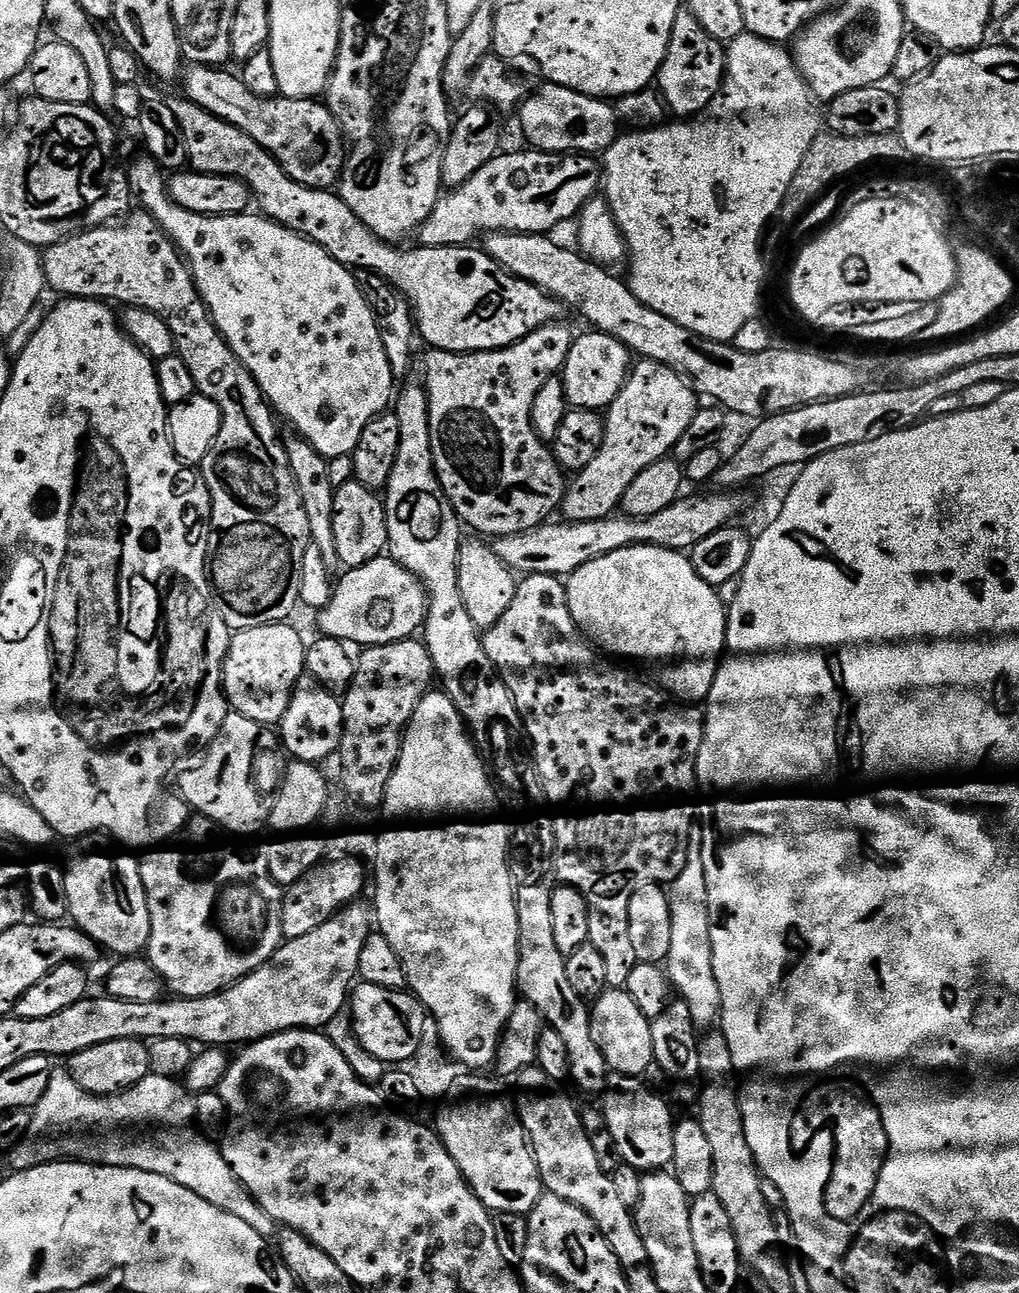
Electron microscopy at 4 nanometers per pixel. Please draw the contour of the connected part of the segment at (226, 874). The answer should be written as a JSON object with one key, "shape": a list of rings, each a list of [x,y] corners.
{"shape":[[[196,814],[191,817],[193,820],[189,822],[188,825],[184,828],[184,833],[181,834],[180,837],[177,835],[175,837],[176,845],[173,848],[164,848],[168,846],[156,846],[151,850],[145,851],[148,852],[145,856],[142,856],[140,860],[140,873],[142,874],[142,886],[146,890],[146,898],[148,899],[148,909],[150,910],[150,938],[148,939],[148,946],[146,949],[146,958],[149,962],[154,966],[154,970],[158,970],[158,974],[164,980],[165,989],[173,997],[176,998],[202,998],[203,996],[209,996],[210,994],[214,994],[215,992],[223,992],[224,989],[229,988],[232,984],[237,984],[239,980],[241,980],[244,976],[250,975],[254,970],[258,970],[261,968],[265,962],[267,962],[272,955],[280,948],[281,944],[284,943],[284,931],[282,930],[282,910],[284,909],[284,892],[282,891],[280,885],[274,882],[274,878],[270,874],[270,866],[268,865],[268,853],[265,851],[263,847],[259,848],[256,844],[251,844],[253,841],[248,838],[241,838],[235,834],[229,834],[224,831],[220,825],[215,824],[210,818],[206,818],[205,816]]]}

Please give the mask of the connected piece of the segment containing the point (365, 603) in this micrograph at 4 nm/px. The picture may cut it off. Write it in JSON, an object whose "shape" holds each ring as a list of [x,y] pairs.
{"shape":[[[385,554],[376,560],[366,562],[357,568],[349,568],[345,576],[335,581],[332,597],[325,608],[319,609],[320,636],[329,636],[342,640],[349,646],[371,646],[374,644],[393,644],[399,640],[415,637],[423,629],[424,616],[428,612],[428,593],[420,579],[410,570],[406,570],[397,560]]]}

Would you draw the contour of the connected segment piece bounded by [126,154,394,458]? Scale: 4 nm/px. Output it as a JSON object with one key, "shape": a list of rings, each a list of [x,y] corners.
{"shape":[[[140,155],[126,168],[133,201],[149,212],[161,230],[176,243],[216,329],[222,338],[226,338],[242,366],[250,370],[275,415],[285,416],[297,428],[293,429],[318,450],[318,454],[329,458],[351,456],[358,446],[358,438],[362,438],[362,430],[366,430],[368,423],[394,400],[390,362],[386,362],[376,316],[360,289],[359,279],[333,256],[326,254],[322,246],[275,224],[263,214],[207,216],[194,214],[186,210],[186,206],[178,206],[168,193],[165,169],[153,156]]]}

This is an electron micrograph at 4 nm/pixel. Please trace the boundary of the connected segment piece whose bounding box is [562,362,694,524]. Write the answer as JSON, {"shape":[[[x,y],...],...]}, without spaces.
{"shape":[[[640,362],[634,370],[629,371],[628,381],[622,386],[620,396],[614,398],[610,411],[604,416],[604,445],[598,450],[596,460],[590,462],[588,468],[583,468],[571,481],[570,490],[565,491],[562,505],[563,519],[577,524],[578,522],[594,522],[601,516],[613,515],[614,510],[621,507],[628,484],[634,482],[638,474],[652,461],[661,459],[670,446],[675,445],[676,437],[681,436],[686,426],[690,426],[694,415],[694,393],[687,387],[685,381],[679,379],[674,372],[669,372],[666,366],[651,362]]]}

